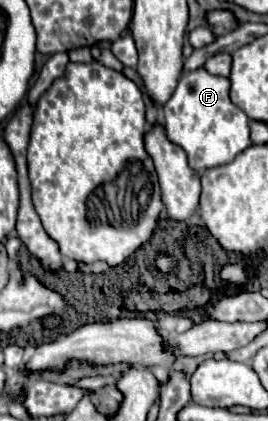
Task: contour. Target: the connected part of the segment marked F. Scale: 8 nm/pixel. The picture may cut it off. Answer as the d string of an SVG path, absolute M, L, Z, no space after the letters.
M197 68L181 76L163 110L167 138L187 152L189 166L193 170L227 164L251 144L245 112L241 112L241 108L229 100L229 80L223 76L213 76L205 72L205 68Z

